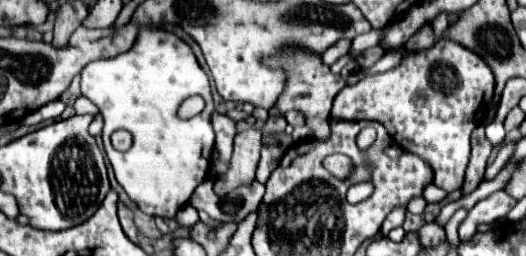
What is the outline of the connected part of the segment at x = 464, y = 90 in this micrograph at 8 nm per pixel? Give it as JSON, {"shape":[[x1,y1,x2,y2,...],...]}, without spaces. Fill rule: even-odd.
{"shape":[[447,40,435,42,429,50,417,50,417,52,403,52,401,64,395,68,367,76,363,82,345,86,341,94,337,94,331,116,333,118,345,118,345,120,377,120,381,122,389,134,393,134,393,142,411,154,417,154,423,158,431,170,433,170,433,184,439,188,445,188,447,192,459,190,463,186,465,171,471,153,471,133,485,118,485,114,491,108,493,100,493,88,495,78,491,68,471,50,465,50,463,46]]}

